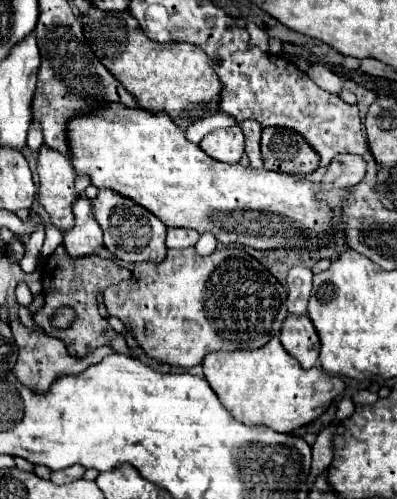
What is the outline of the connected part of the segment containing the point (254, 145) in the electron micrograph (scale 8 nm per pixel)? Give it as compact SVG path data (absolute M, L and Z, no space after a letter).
M242 121L240 129L246 137L246 155L250 159L250 167L260 169L262 165L262 155L260 155L260 135L262 135L262 127L258 125L258 121Z

